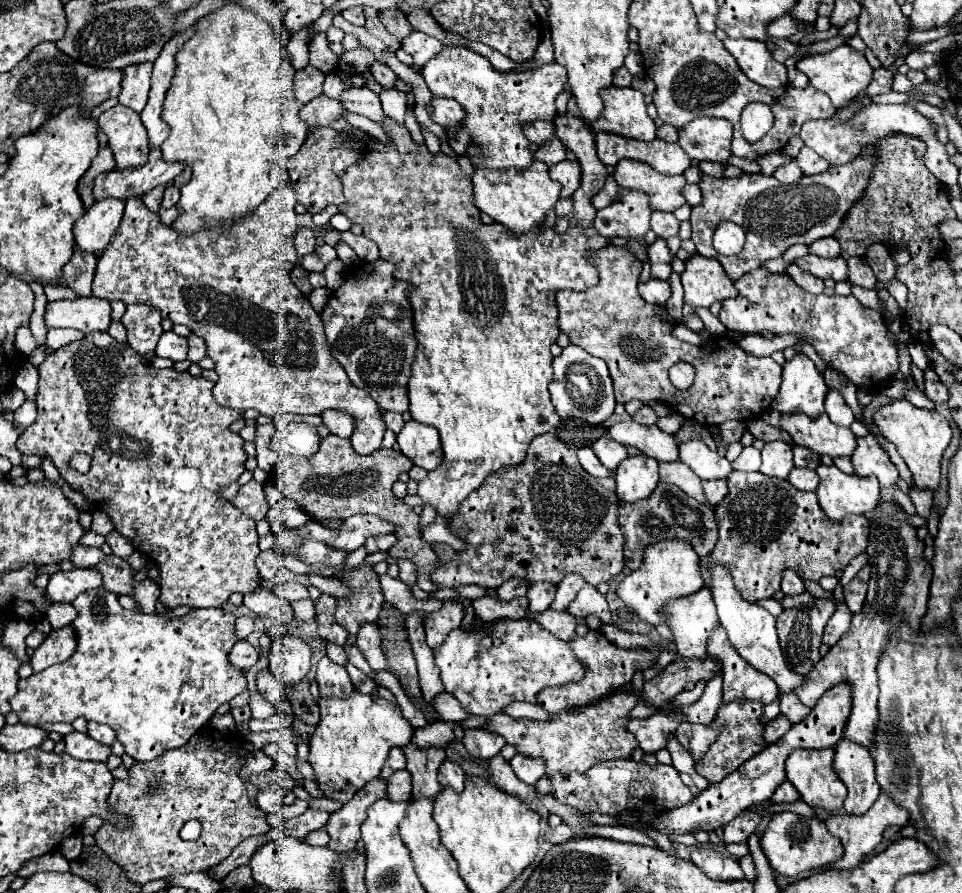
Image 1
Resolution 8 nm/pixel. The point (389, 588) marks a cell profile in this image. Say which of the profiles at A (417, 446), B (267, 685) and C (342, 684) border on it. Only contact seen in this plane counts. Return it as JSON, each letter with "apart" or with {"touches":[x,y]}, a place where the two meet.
{"A":"apart","B":"apart","C":"apart"}

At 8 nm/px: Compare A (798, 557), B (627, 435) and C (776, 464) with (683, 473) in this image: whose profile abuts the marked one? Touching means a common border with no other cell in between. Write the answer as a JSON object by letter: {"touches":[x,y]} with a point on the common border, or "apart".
{"A":{"touches":[704,491]},"B":{"touches":[668,462]},"C":"apart"}

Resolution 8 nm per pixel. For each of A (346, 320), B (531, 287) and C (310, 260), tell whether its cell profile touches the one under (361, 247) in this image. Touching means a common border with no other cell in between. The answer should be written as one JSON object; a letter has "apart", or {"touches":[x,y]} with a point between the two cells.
{"A":{"touches":[370,262]},"B":{"touches":[373,244]},"C":"apart"}

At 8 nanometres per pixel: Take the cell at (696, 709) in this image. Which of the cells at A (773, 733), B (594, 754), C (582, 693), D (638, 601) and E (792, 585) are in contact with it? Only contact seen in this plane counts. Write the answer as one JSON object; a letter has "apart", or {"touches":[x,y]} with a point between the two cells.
{"A":"apart","B":"apart","C":"apart","D":"apart","E":"apart"}

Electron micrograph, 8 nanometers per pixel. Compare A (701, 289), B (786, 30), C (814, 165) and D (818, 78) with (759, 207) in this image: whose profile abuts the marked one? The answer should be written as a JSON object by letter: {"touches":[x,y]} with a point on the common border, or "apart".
{"A":{"touches":[719,262]},"B":"apart","C":{"touches":[817,173]},"D":"apart"}

